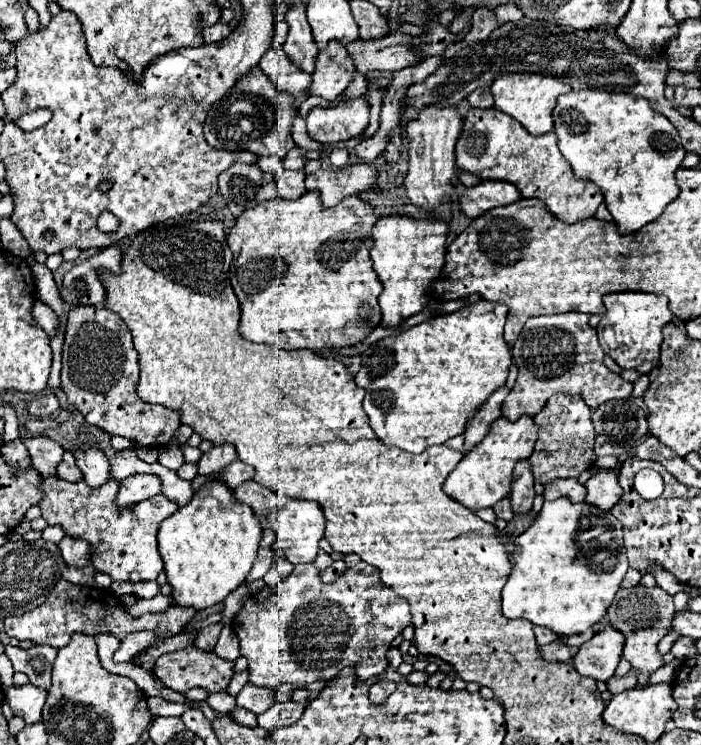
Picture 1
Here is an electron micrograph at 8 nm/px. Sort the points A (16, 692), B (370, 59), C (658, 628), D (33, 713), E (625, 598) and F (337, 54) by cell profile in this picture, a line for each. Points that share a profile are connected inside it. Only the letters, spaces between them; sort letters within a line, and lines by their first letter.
A D
B
C E
F

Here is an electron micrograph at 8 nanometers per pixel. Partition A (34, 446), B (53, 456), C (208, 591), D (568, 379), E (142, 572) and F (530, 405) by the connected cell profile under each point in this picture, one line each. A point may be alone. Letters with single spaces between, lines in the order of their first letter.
A B
C
D F
E

